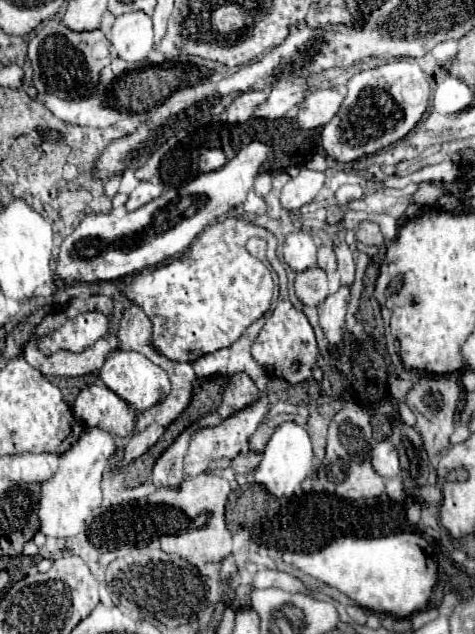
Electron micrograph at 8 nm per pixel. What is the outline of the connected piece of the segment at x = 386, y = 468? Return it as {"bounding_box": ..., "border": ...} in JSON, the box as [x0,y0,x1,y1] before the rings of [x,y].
{"bounding_box":[372,441,400,479],"border":[[[380,441],[372,449],[372,467],[378,475],[390,479],[400,473],[400,461],[394,445],[390,441]]]}

